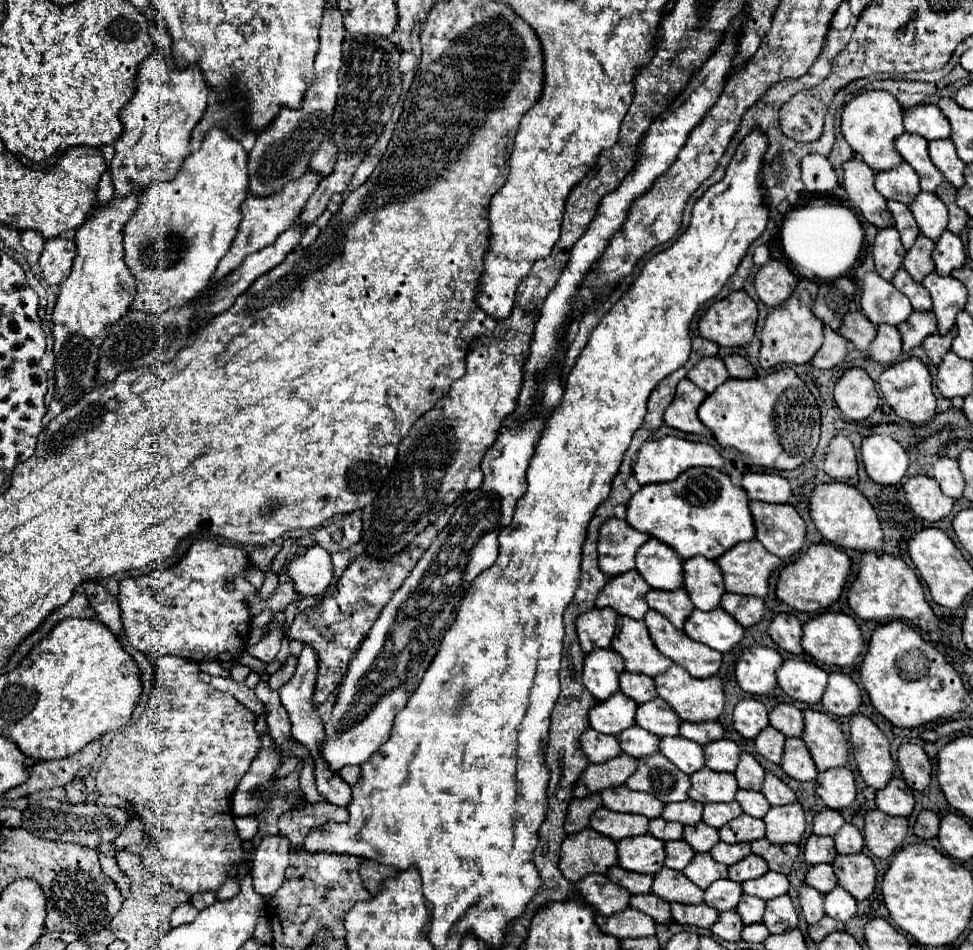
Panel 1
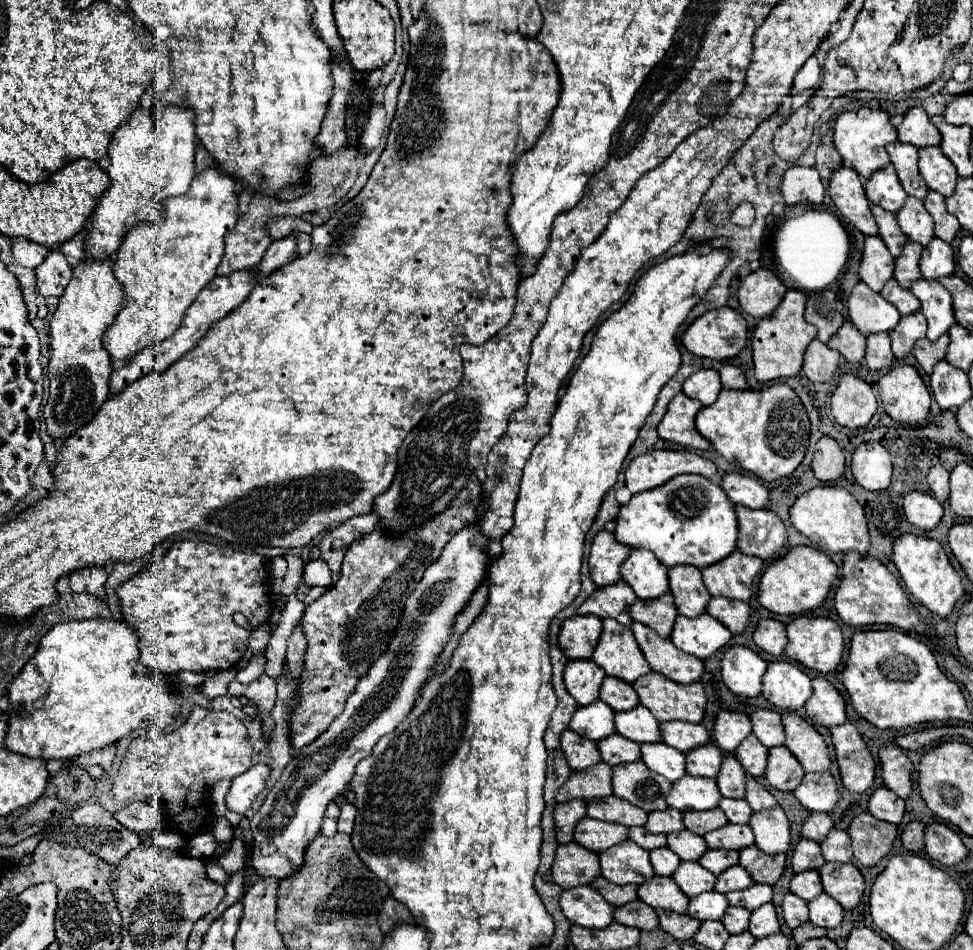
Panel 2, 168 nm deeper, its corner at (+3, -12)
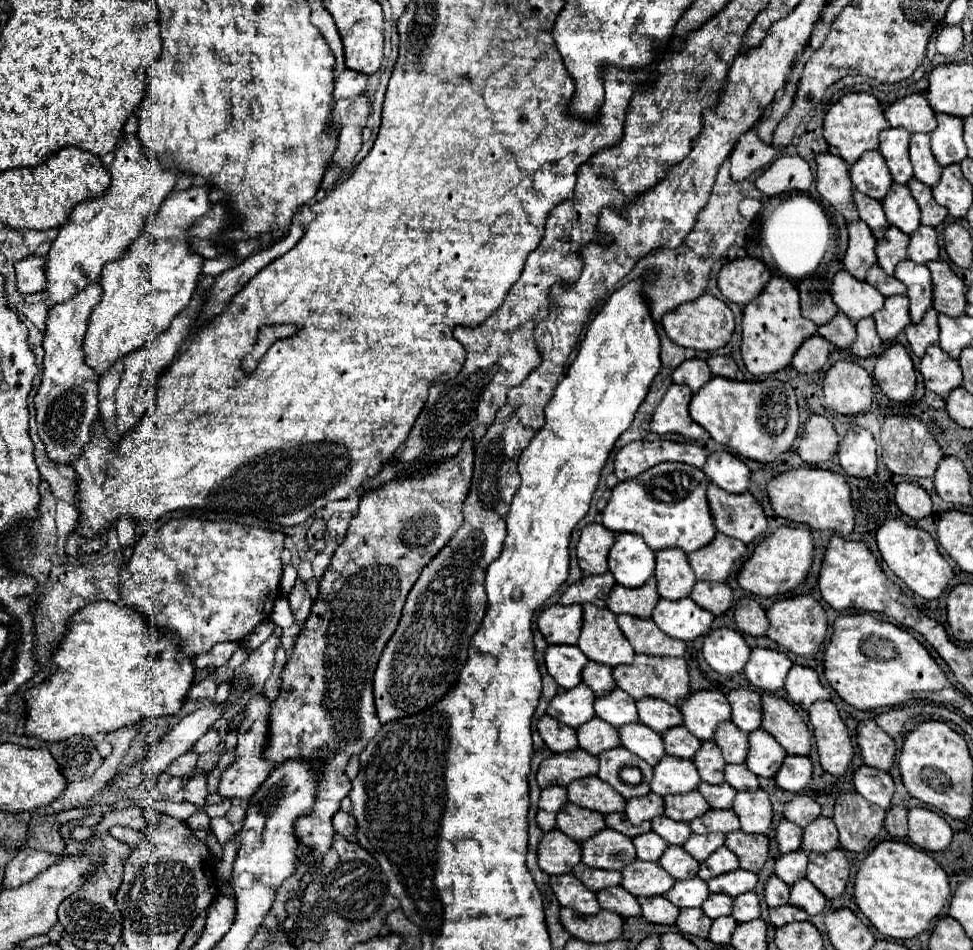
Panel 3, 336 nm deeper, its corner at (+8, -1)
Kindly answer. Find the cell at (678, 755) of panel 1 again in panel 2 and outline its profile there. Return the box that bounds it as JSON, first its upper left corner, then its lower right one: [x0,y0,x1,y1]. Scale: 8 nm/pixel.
[642,743,686,783]

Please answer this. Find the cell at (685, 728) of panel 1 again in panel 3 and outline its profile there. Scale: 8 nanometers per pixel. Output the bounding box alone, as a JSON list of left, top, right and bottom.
[635,698,683,734]

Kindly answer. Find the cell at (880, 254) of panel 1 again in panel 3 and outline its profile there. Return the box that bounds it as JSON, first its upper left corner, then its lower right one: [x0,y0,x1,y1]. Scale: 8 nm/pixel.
[843,220,877,280]

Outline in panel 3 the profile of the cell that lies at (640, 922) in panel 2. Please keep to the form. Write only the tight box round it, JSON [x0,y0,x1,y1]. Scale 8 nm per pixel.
[597,886,639,918]

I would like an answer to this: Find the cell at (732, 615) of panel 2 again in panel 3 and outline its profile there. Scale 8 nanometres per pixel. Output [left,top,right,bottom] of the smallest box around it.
[689,582,733,616]

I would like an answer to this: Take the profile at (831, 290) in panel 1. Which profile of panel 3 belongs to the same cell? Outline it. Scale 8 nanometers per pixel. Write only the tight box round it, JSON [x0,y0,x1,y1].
[797,278,837,326]

